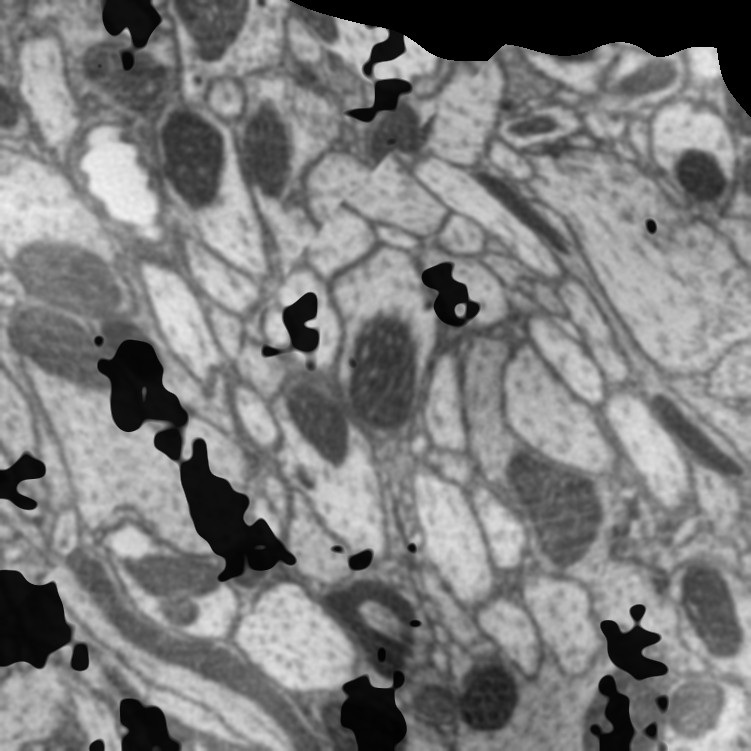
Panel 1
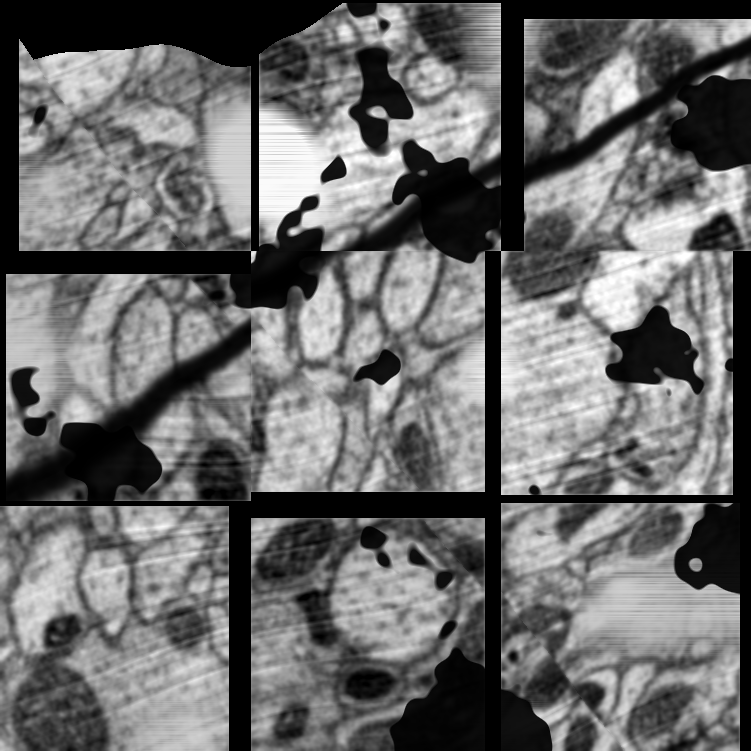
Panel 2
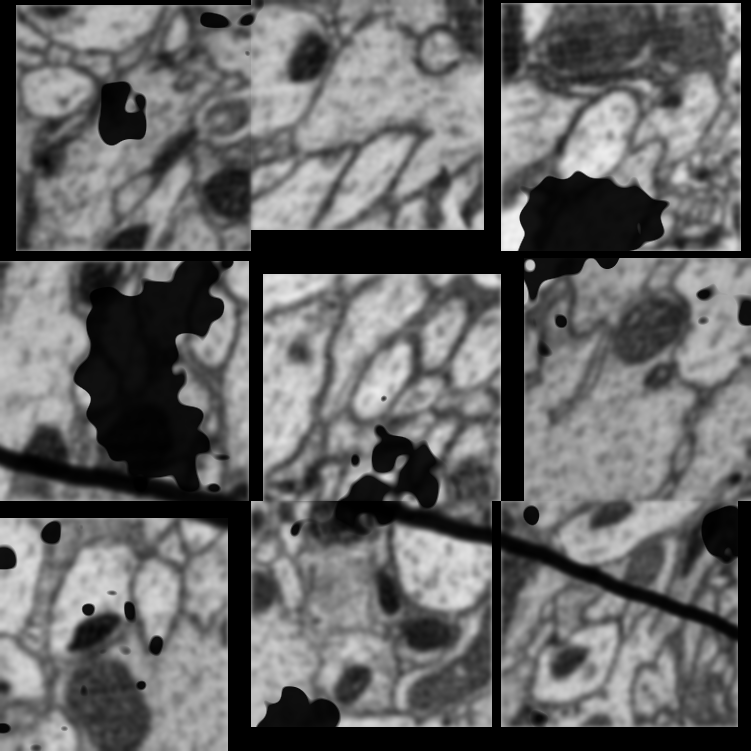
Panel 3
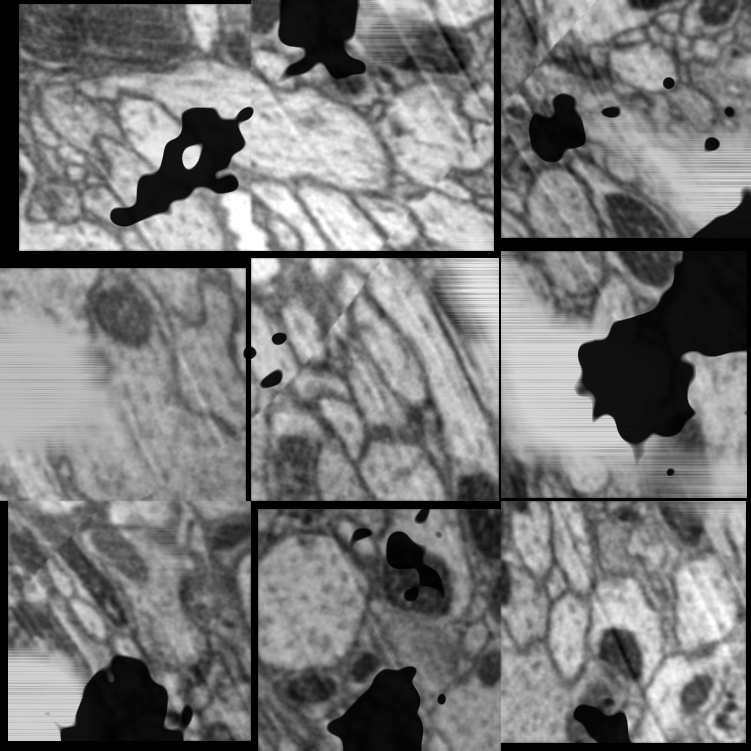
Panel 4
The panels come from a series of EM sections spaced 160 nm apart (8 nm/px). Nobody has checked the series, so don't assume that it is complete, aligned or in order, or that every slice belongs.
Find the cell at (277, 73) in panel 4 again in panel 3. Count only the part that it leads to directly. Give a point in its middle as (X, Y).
(440, 50)

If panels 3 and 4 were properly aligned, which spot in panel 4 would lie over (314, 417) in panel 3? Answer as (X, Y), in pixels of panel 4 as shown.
(448, 357)

